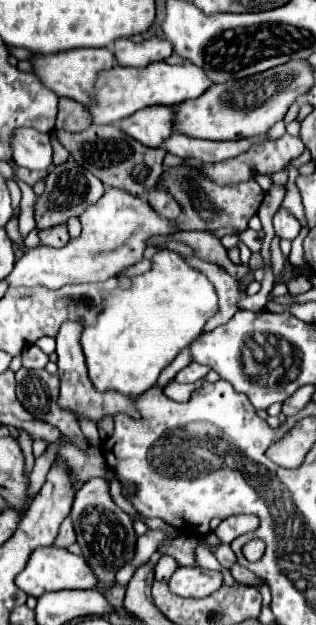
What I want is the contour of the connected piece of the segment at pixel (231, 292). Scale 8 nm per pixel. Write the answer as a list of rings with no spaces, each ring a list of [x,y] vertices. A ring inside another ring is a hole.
[[[184,257],[184,261],[186,261],[188,265],[192,265],[194,269],[202,271],[202,273],[212,281],[212,285],[216,287],[216,293],[218,293],[218,297],[220,297],[220,301],[218,301],[218,307],[220,307],[218,313],[216,313],[214,317],[210,317],[208,323],[204,325],[204,329],[202,329],[202,333],[208,333],[208,331],[216,329],[218,325],[226,323],[226,321],[238,311],[238,309],[236,309],[236,303],[238,303],[244,295],[242,295],[240,289],[238,289],[238,281],[236,281],[234,277],[228,277],[228,273],[222,271],[220,267],[216,267],[216,265],[212,265],[212,263],[206,263],[206,261],[200,261],[200,259],[196,259],[196,257]]]

